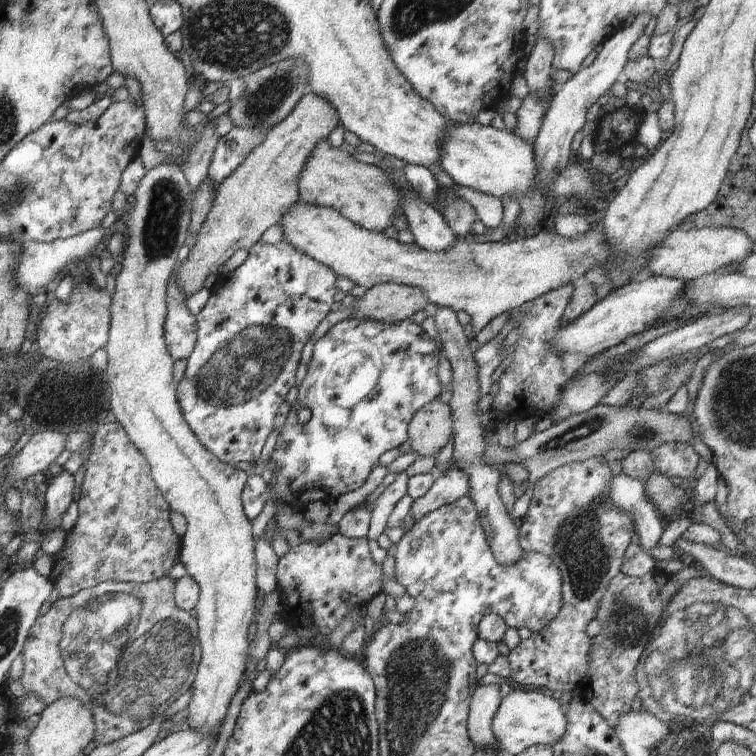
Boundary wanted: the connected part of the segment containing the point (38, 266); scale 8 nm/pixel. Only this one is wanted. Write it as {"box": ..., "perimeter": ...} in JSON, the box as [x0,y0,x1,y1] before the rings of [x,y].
{"box":[14,226,105,295],"perimeter":[[[102,226],[92,228],[87,232],[82,232],[77,236],[54,240],[52,243],[40,243],[37,241],[28,241],[21,246],[20,250],[20,262],[16,266],[16,274],[14,274],[14,280],[16,284],[28,292],[30,295],[37,295],[37,292],[41,288],[47,288],[49,284],[61,273],[64,268],[72,263],[78,263],[89,256],[92,256],[93,252],[100,253],[103,251],[105,240],[104,230]]]}

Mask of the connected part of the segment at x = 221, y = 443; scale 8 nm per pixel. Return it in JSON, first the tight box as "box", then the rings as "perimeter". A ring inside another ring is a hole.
{"box":[177,242,337,467],"perimeter":[[[278,242],[278,244],[257,243],[249,250],[249,256],[236,270],[228,274],[217,276],[216,283],[211,288],[211,296],[208,303],[202,311],[195,316],[197,321],[197,342],[192,354],[187,359],[187,368],[184,379],[177,385],[177,396],[182,415],[188,424],[192,433],[198,438],[198,441],[224,464],[236,467],[239,462],[257,463],[261,458],[262,449],[268,436],[274,430],[274,421],[280,405],[286,401],[286,396],[290,389],[295,386],[295,376],[298,364],[301,362],[304,346],[313,336],[319,324],[331,312],[331,306],[334,303],[334,294],[337,292],[337,275],[328,268],[328,266],[316,262],[288,242]]]}

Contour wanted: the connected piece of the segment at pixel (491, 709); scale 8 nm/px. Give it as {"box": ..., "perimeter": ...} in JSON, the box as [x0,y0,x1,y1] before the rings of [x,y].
{"box":[467,684,500,748],"perimeter":[[[494,684],[479,685],[473,693],[469,707],[467,734],[478,748],[493,748],[495,737],[491,724],[500,704],[500,690]]]}

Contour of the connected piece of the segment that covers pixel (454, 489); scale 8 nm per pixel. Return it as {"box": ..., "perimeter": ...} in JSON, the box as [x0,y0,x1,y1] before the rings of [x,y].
{"box":[410,468,470,522],"perimeter":[[[448,468],[442,474],[437,474],[430,490],[422,498],[418,498],[410,510],[414,522],[424,518],[428,512],[437,510],[440,506],[468,497],[470,494],[470,478],[459,468]]]}

